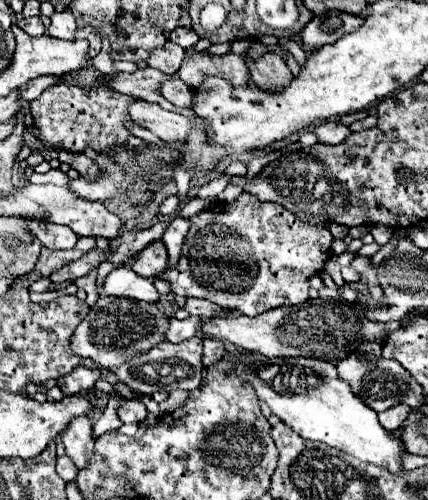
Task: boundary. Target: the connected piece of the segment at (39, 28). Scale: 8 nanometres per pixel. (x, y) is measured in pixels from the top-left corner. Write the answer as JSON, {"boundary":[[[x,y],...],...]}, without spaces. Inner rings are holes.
{"boundary":[[[40,16],[24,18],[24,20],[18,22],[18,26],[20,26],[26,34],[30,34],[30,36],[42,36],[42,34],[46,32],[46,30],[44,30],[44,24],[42,24],[42,20],[40,20]]]}

